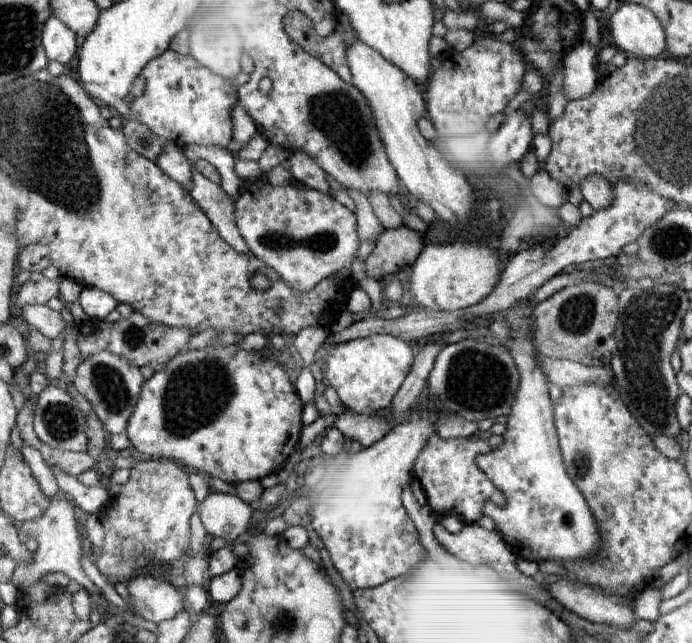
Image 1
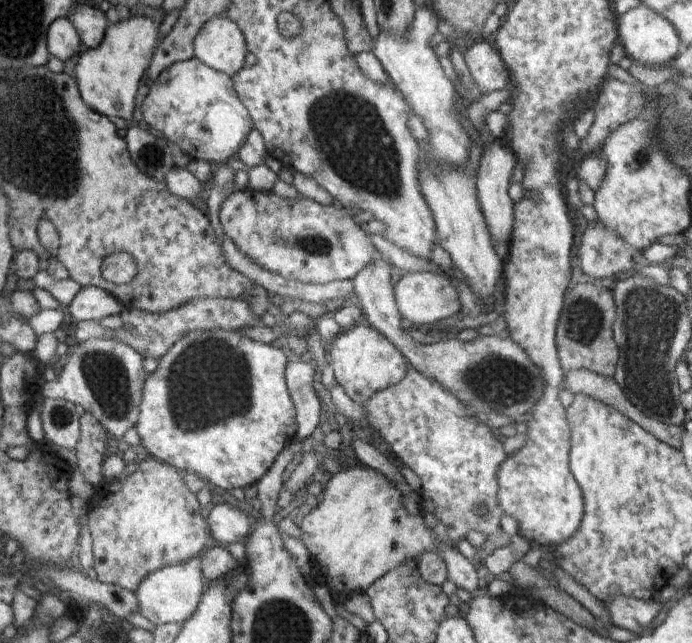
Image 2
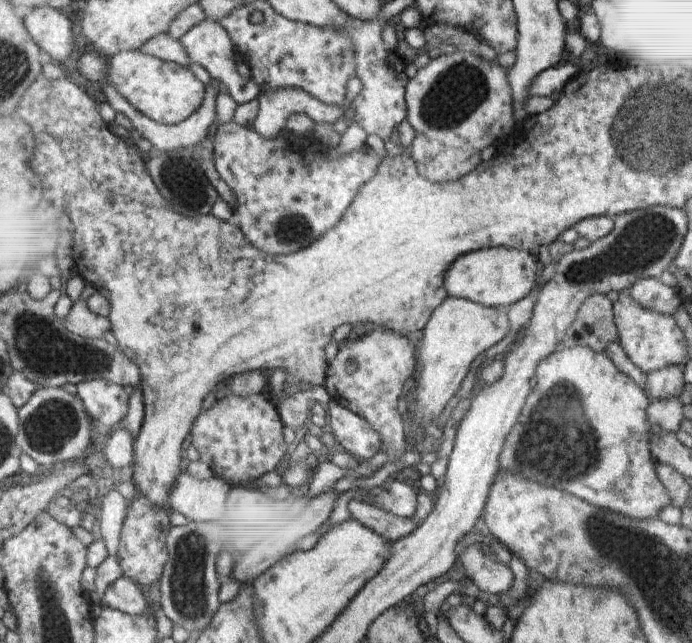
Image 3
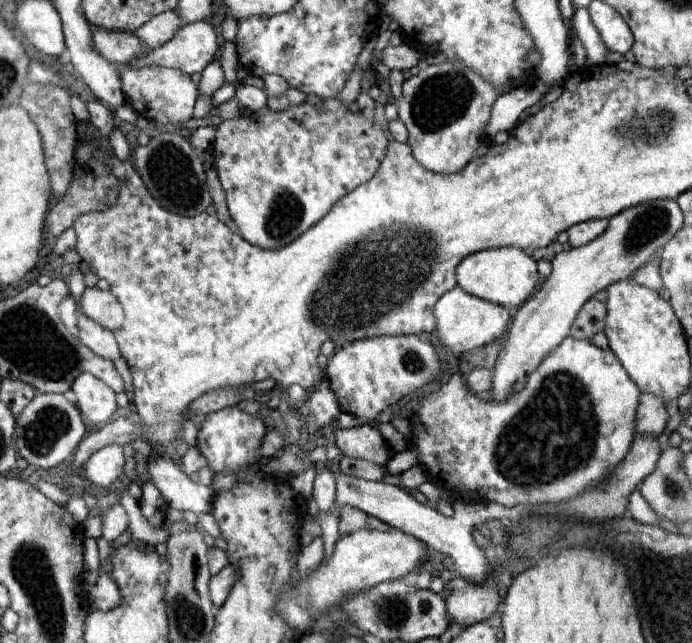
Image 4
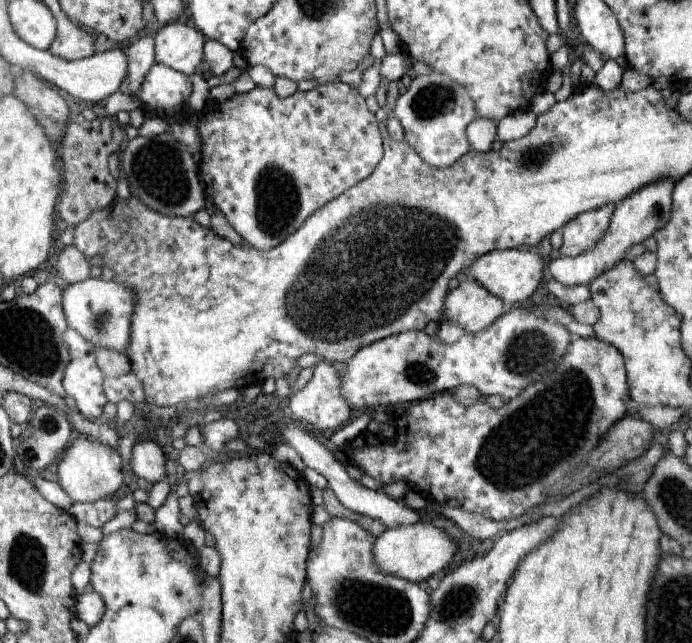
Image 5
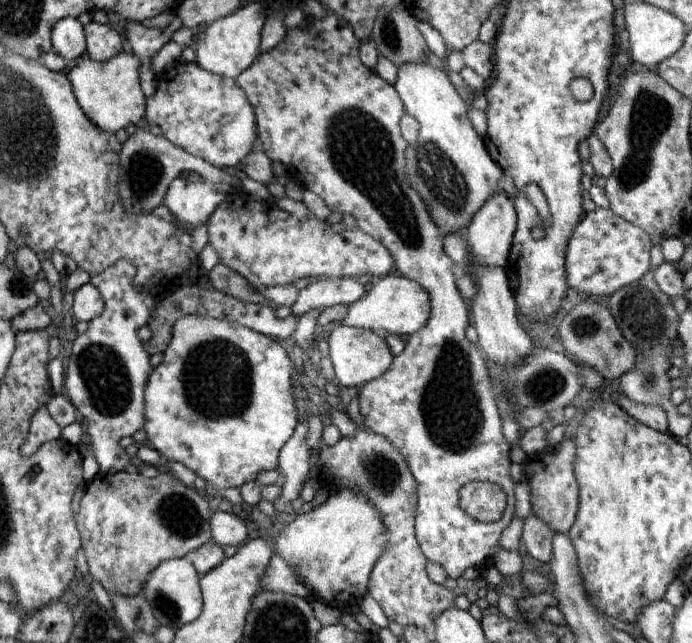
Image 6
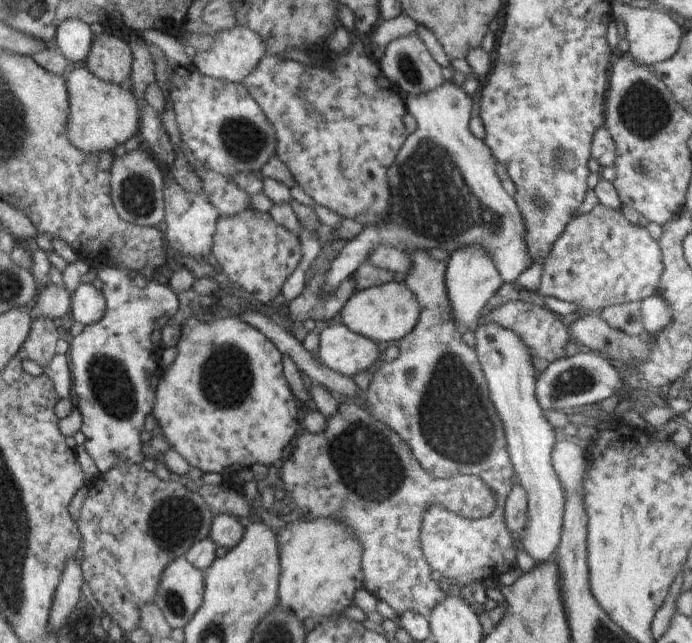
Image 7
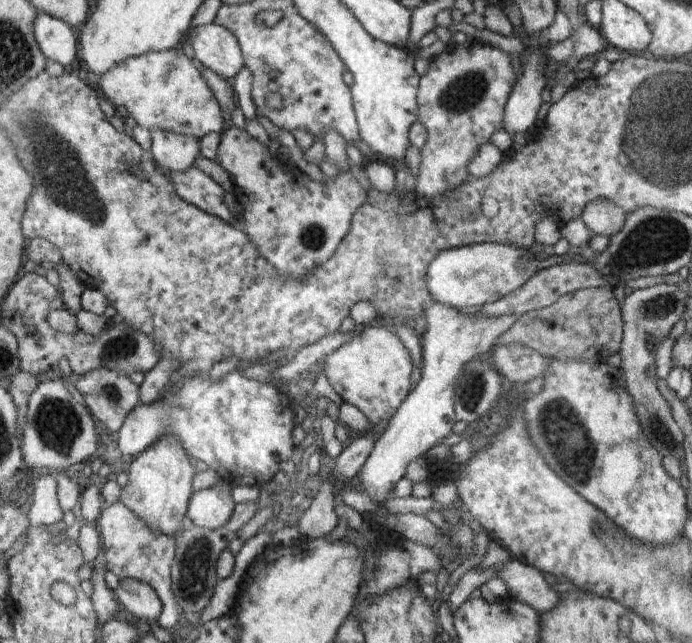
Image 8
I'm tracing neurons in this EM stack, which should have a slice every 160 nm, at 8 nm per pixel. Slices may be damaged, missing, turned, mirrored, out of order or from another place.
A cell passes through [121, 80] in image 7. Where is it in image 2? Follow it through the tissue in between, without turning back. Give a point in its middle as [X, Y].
[92, 23]

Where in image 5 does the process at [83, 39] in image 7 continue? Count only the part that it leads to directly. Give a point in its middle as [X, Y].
[35, 23]

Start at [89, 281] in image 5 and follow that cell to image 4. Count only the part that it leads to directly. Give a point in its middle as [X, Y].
[100, 306]

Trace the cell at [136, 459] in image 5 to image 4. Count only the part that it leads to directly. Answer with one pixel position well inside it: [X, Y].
[180, 493]

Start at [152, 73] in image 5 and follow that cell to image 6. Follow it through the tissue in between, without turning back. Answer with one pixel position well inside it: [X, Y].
[207, 115]

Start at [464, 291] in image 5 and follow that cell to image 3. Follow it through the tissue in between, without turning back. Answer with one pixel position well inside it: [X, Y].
[460, 331]

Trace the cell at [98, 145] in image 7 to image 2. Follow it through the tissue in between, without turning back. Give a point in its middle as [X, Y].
[109, 76]

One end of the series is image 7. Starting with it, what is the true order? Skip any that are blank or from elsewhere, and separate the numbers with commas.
7, 6, 2, 1, 8, 3, 4, 5

